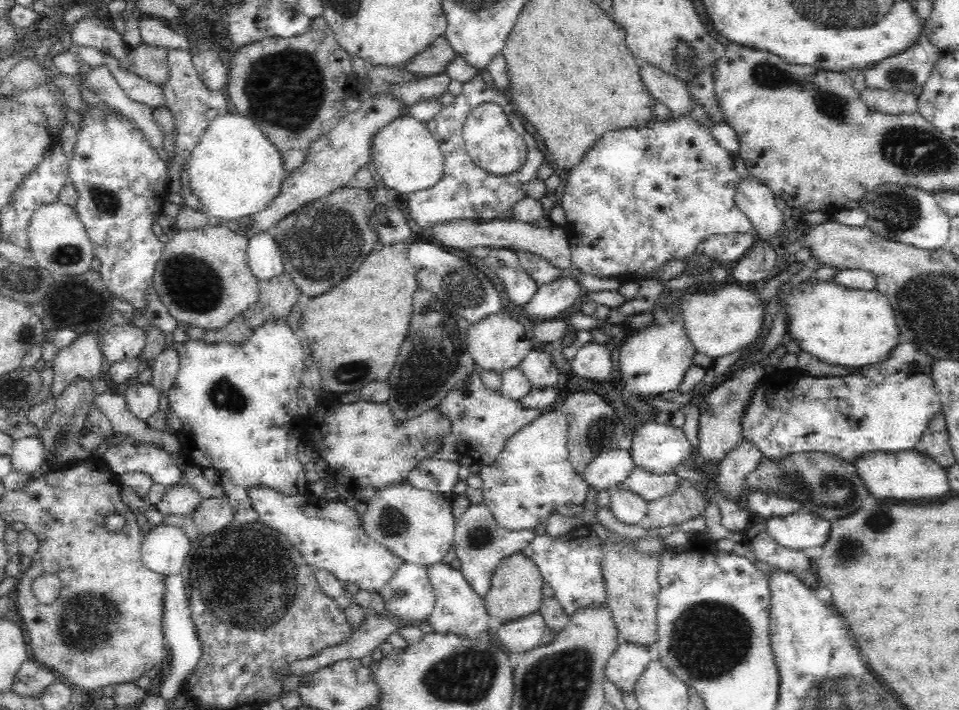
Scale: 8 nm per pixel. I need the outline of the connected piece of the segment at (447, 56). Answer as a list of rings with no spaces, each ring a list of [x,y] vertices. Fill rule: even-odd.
[[[440,35],[426,47],[426,50],[413,56],[404,69],[423,77],[442,74],[446,70],[446,64],[452,62],[456,56],[456,51],[450,46],[449,40],[445,35]]]

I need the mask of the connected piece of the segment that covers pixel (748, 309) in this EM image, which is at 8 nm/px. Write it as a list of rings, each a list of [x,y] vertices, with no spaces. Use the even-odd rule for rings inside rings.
[[[724,283],[724,288],[712,294],[691,292],[682,295],[679,306],[689,326],[689,339],[697,352],[717,359],[753,343],[763,323],[763,304],[760,304],[758,293],[754,288],[742,290],[737,283]]]

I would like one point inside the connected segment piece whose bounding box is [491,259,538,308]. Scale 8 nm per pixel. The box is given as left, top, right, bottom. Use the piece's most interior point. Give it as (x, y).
(520, 286)

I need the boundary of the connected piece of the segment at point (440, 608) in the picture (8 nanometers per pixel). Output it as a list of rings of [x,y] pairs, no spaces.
[[[440,561],[427,566],[427,573],[435,592],[435,605],[428,618],[434,633],[452,633],[471,639],[486,636],[489,616],[483,598],[476,594],[462,571]]]

